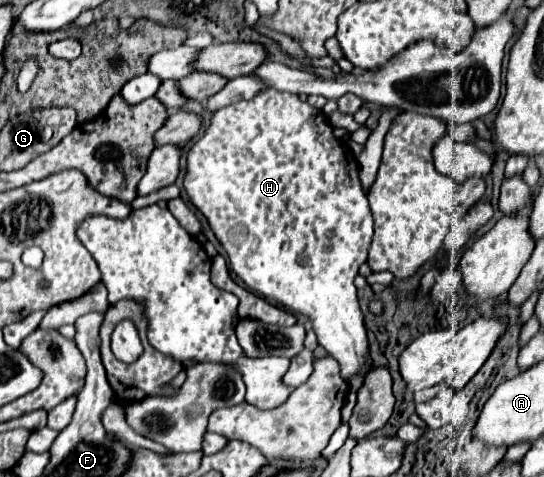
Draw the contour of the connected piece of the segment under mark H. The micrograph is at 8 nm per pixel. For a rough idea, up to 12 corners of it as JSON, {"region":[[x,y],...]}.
{"region":[[268,88],[192,146],[232,272],[370,372],[374,220],[326,116]]}

